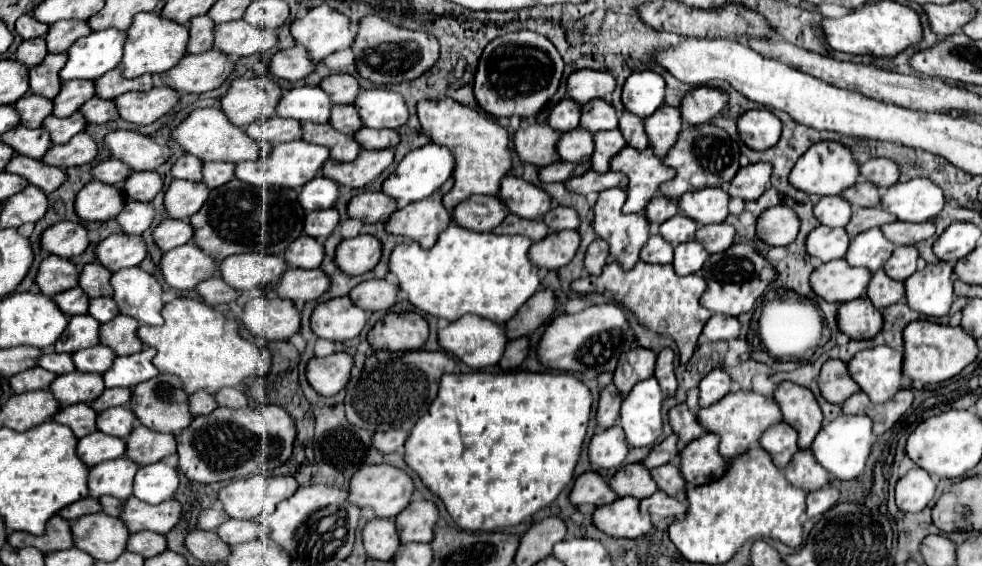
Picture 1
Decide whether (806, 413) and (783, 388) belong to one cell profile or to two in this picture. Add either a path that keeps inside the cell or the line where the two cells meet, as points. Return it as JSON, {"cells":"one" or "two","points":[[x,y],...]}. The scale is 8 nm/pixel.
{"cells":"one","points":[[791,408]]}

